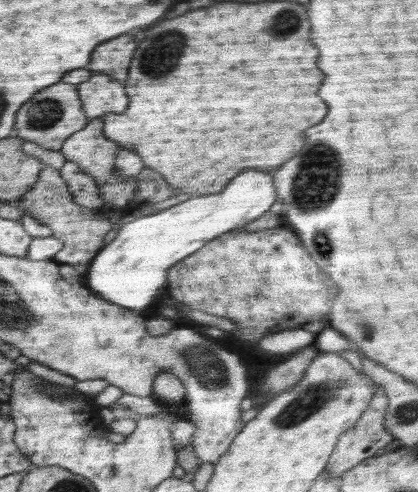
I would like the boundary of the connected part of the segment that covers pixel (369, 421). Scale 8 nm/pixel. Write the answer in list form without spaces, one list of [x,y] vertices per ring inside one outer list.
[[[374,386],[374,395],[372,395],[372,400],[368,403],[368,407],[360,415],[360,419],[354,423],[354,426],[346,429],[346,432],[340,435],[324,470],[332,470],[336,476],[342,476],[346,470],[354,468],[354,465],[360,464],[360,462],[383,452],[385,446],[394,440],[394,435],[388,433],[386,427],[384,427],[386,410],[388,410],[388,397],[386,397],[384,389]]]

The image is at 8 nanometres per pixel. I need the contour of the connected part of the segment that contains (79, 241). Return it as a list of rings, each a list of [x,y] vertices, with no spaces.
[[[42,166],[38,181],[31,187],[22,199],[19,199],[18,208],[25,214],[46,224],[53,230],[54,238],[63,243],[63,248],[56,254],[54,261],[58,264],[71,264],[74,270],[80,274],[85,281],[88,267],[92,259],[104,246],[104,236],[113,228],[113,222],[101,214],[100,211],[88,209],[73,202],[73,195],[68,191],[66,181],[59,175],[58,170],[50,166]]]

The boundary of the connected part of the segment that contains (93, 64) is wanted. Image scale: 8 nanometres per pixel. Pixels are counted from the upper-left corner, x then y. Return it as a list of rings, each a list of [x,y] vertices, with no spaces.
[[[130,34],[108,40],[106,44],[100,44],[94,50],[92,60],[88,64],[88,70],[92,73],[102,72],[102,74],[106,74],[114,80],[124,82],[126,76],[128,76],[134,48],[136,48],[136,44],[134,44]]]

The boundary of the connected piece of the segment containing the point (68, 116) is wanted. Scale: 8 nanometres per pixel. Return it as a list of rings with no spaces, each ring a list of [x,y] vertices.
[[[58,82],[50,88],[44,88],[42,92],[36,92],[26,104],[22,104],[22,108],[16,112],[14,130],[24,141],[36,142],[42,148],[59,151],[64,141],[82,130],[88,121],[82,110],[77,85]]]

